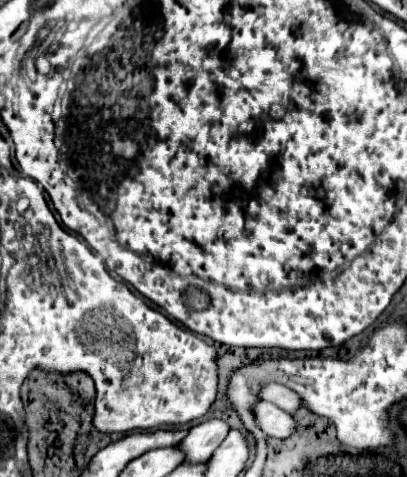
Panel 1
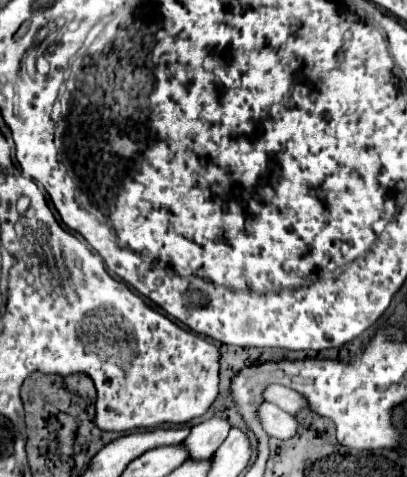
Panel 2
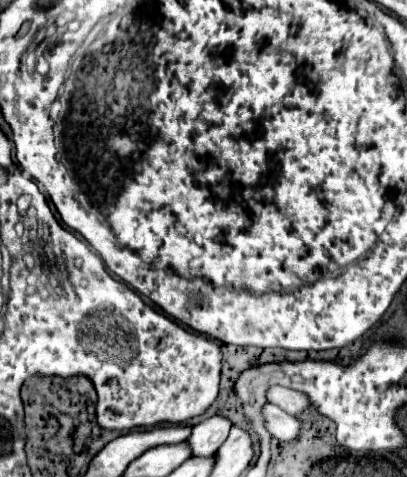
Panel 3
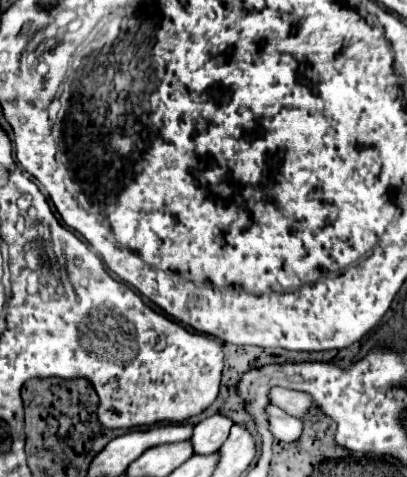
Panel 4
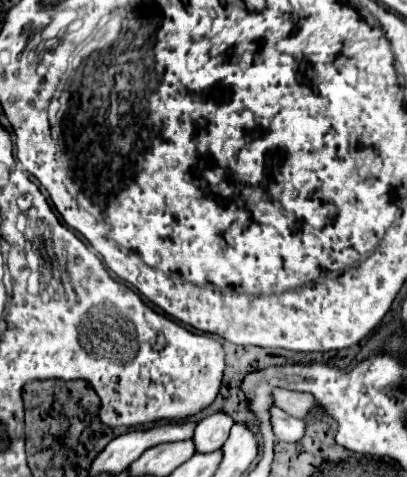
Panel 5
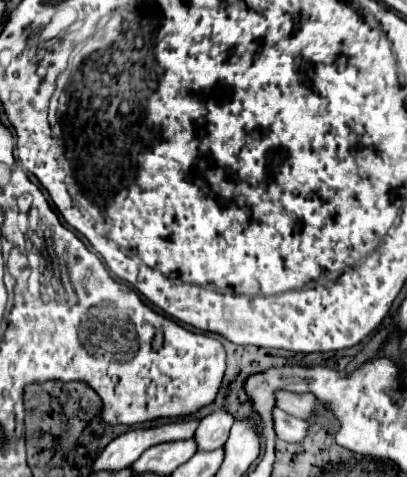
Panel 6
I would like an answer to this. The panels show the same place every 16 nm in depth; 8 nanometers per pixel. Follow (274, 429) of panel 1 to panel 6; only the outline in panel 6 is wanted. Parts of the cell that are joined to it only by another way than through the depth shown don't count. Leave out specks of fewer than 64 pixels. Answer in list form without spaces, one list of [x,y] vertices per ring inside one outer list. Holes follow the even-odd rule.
[[[274,408],[274,426],[276,426],[276,434],[278,434],[280,440],[294,442],[294,444],[304,442],[306,434],[308,434],[308,428],[310,428],[306,420],[288,416],[280,408]]]

